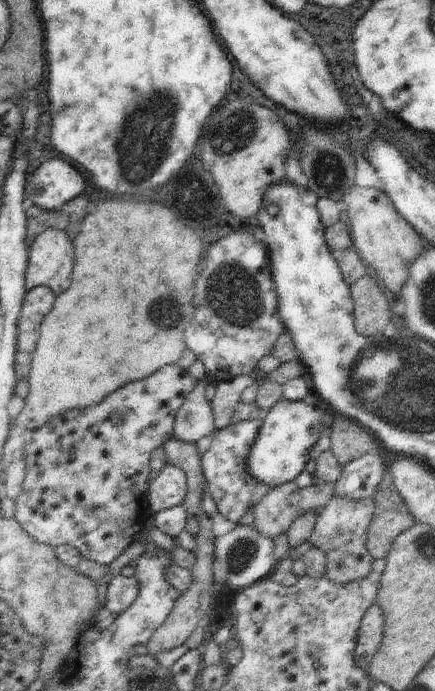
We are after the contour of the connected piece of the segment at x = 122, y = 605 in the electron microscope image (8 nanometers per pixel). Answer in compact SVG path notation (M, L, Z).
M118 576L112 578L106 592L104 610L99 612L98 620L103 621L111 614L120 615L125 612L137 599L139 594L139 581L135 576L126 578Z

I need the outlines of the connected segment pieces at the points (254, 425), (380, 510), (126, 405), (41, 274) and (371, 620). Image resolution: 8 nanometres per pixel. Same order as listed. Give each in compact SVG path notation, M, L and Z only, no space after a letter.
M254 418L226 426L216 432L210 448L201 455L205 489L216 502L218 512L234 524L237 524L246 512L255 507L266 494L275 489L274 486L259 484L258 480L248 474L248 468L246 468L246 460L252 445L256 442L262 423L261 418Z
M390 470L384 472L373 499L376 508L367 530L366 548L373 559L378 559L385 558L396 537L416 521L408 512Z
M178 363L159 368L152 376L126 384L94 406L58 414L40 428L26 430L24 456L26 476L20 496L15 500L13 517L34 540L52 548L70 544L78 548L82 559L109 565L142 534L146 522L145 499L154 450L170 440L175 416L198 380Z
M49 228L29 248L25 272L25 291L47 286L54 294L62 294L72 284L74 248L66 231Z
M375 603L361 619L357 646L353 655L354 663L360 669L368 670L372 658L382 643L384 620L383 611Z

